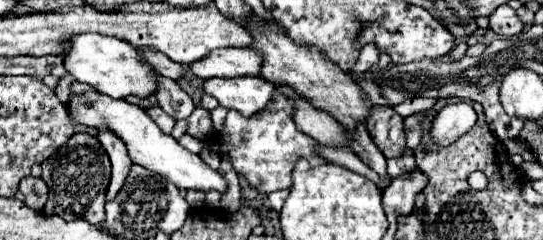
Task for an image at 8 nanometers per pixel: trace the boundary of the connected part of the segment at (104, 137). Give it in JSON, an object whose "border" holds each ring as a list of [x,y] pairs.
{"border":[[[100,129],[98,131],[98,141],[102,143],[102,147],[106,149],[108,157],[110,157],[110,163],[112,163],[112,181],[108,185],[108,193],[106,193],[106,199],[110,201],[122,187],[128,171],[130,171],[130,157],[128,157],[128,151],[126,151],[126,145],[124,141],[114,135],[110,129]]]}

